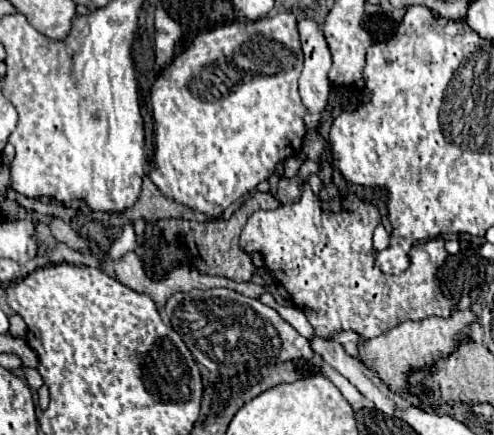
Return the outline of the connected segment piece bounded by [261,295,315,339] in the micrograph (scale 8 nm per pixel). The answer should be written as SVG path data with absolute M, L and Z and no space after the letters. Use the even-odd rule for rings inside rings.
M261 295L261 301L267 303L269 307L273 307L273 309L275 309L287 323L291 323L303 337L307 337L307 339L313 339L313 337L315 337L315 331L313 331L313 327L309 325L309 321L307 321L307 317L305 317L305 313L303 313L301 309L297 309L297 307L283 307L283 305L275 303L275 299L273 299L271 295Z

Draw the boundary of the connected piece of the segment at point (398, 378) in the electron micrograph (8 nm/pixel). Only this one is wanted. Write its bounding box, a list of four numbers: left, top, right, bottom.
[357,311,475,395]

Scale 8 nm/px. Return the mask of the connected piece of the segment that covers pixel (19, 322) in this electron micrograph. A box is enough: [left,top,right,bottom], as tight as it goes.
[9,313,27,337]

